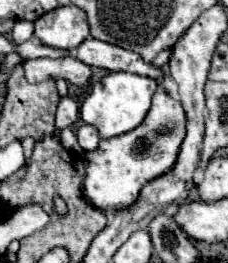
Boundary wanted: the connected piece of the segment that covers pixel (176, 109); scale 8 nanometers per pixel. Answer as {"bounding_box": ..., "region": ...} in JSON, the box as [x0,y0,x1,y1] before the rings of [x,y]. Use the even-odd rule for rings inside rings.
{"bounding_box":[84,92,186,210],"region":[[[156,92],[150,114],[142,120],[142,126],[132,132],[120,134],[118,138],[100,140],[98,148],[86,152],[86,180],[84,196],[100,210],[130,206],[136,202],[140,188],[164,174],[174,166],[178,146],[186,136],[186,116],[182,104],[166,92]]]}

